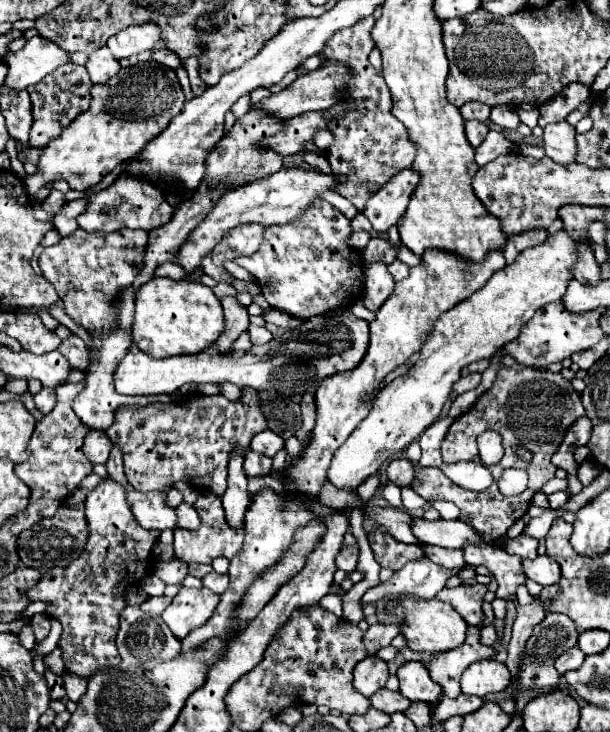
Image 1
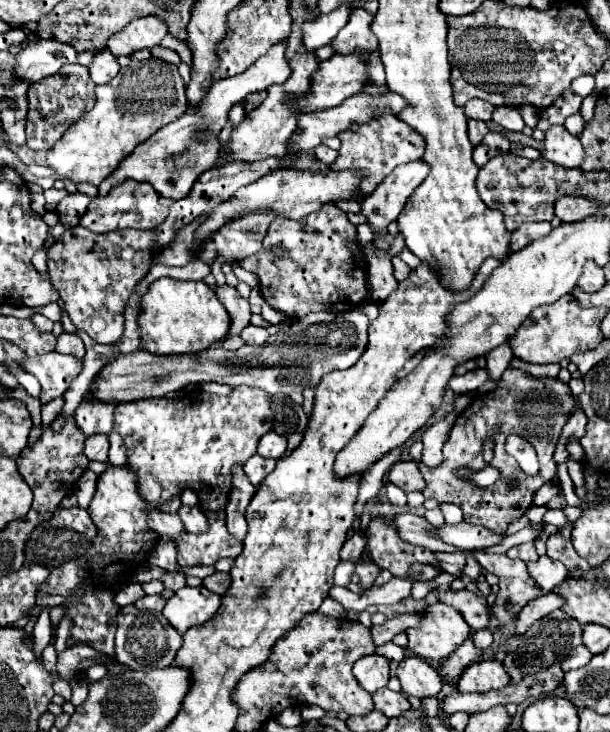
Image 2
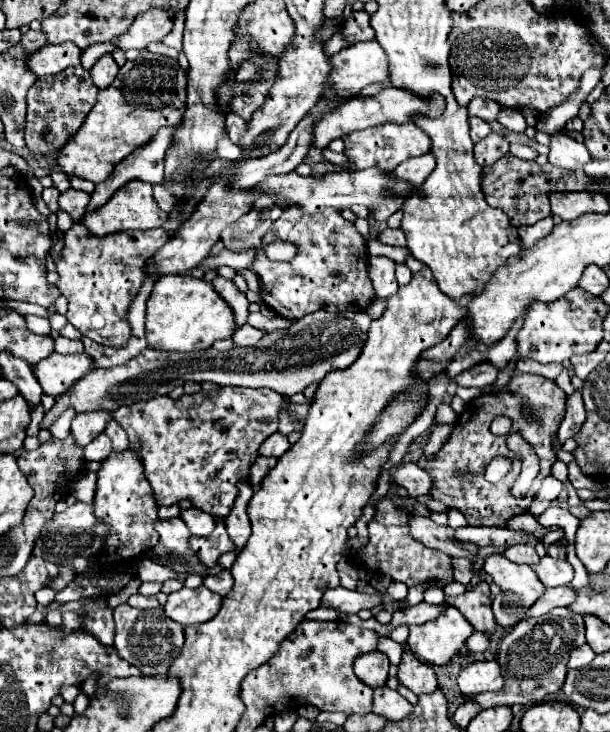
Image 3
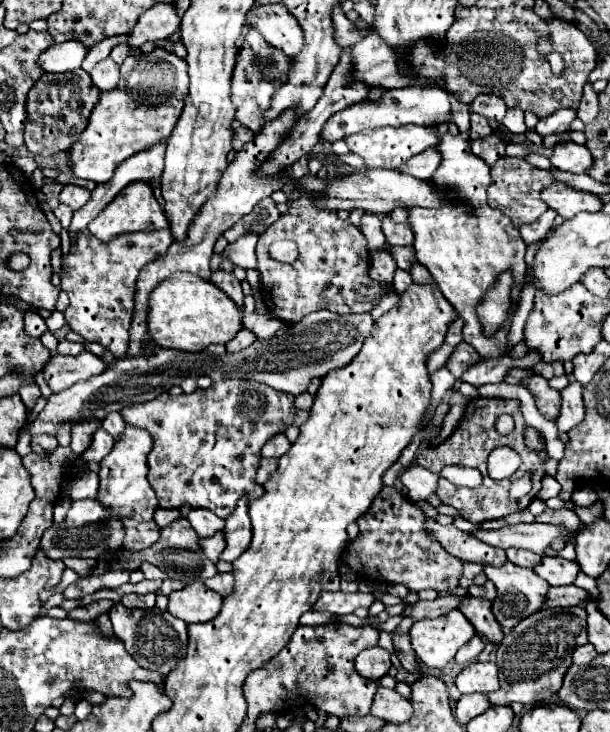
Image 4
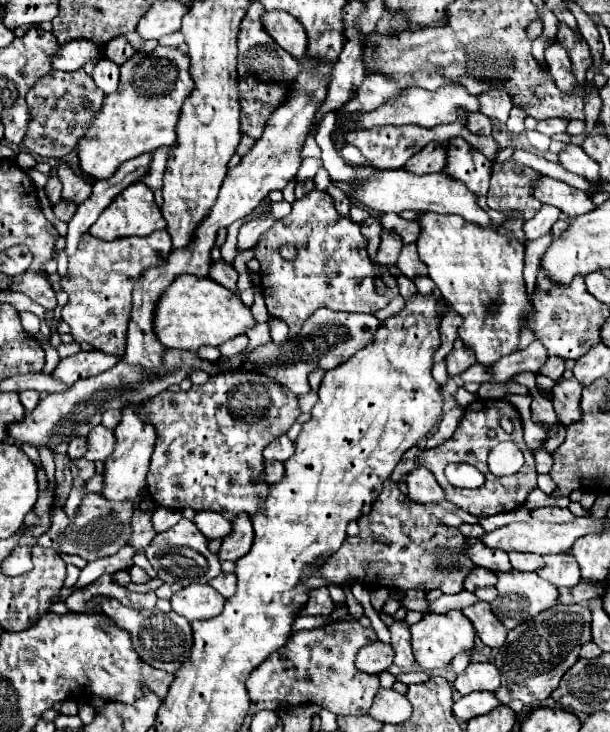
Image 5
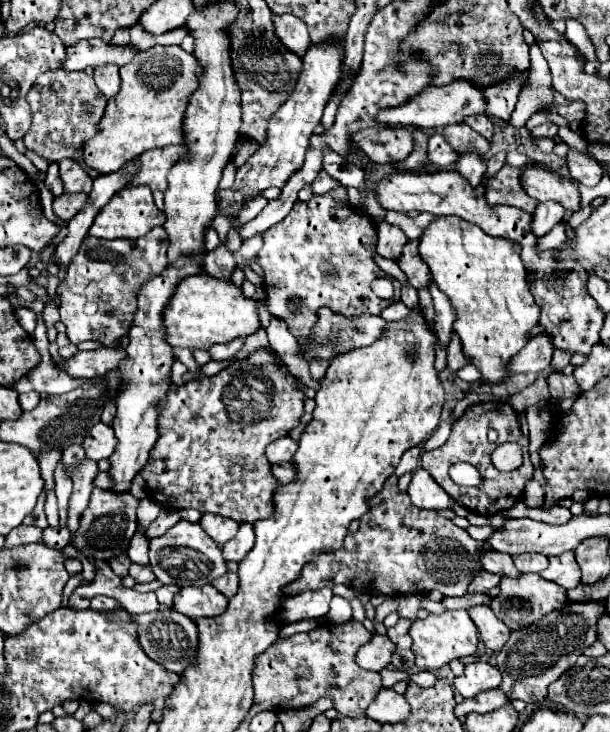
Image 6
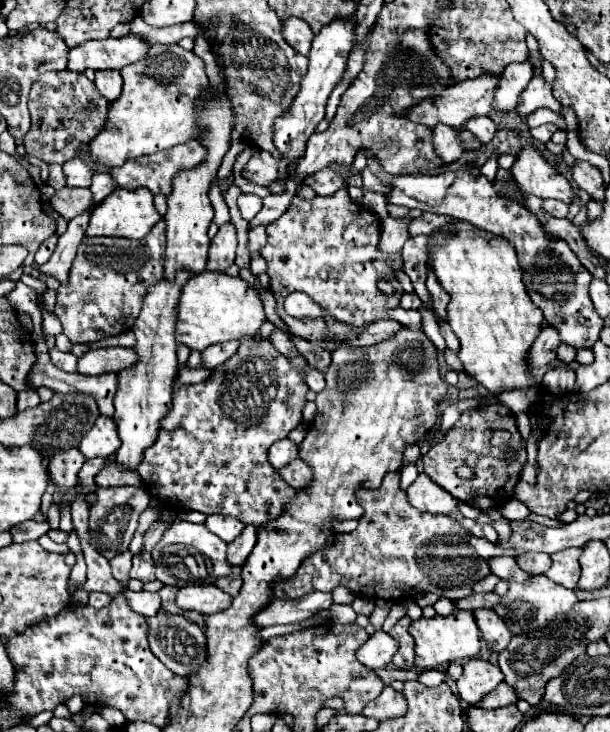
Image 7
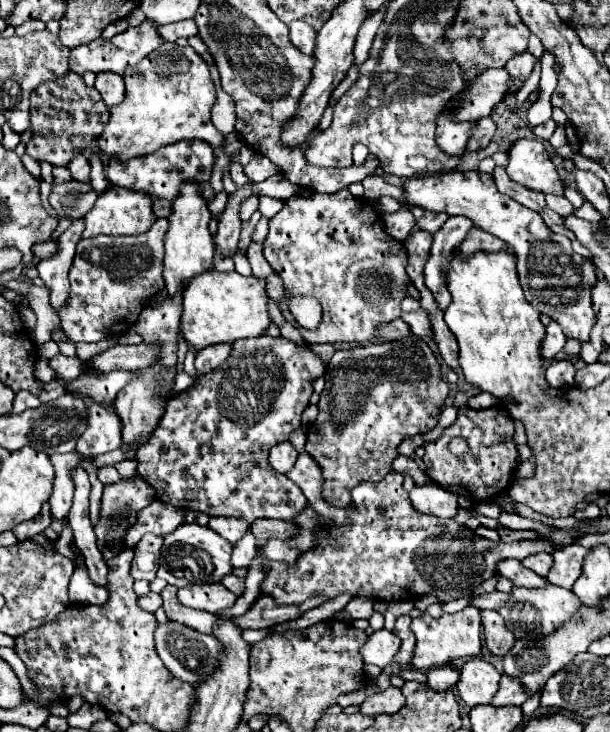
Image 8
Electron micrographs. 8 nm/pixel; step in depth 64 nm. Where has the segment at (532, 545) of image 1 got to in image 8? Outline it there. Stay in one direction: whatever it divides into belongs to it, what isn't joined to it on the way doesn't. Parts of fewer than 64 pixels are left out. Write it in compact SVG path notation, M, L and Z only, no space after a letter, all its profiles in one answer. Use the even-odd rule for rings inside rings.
M538 552L538 554L532 554L532 556L526 556L522 560L522 564L526 568L530 568L532 572L536 572L538 576L546 576L550 566L552 566L552 556L548 552Z

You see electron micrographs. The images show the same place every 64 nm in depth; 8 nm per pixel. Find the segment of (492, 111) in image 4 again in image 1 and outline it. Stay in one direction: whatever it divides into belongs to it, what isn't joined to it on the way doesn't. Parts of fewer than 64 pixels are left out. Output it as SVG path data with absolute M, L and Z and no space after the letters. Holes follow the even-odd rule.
M468 102L464 106L460 106L460 114L464 120L478 120L478 122L486 122L490 118L490 108L482 102Z

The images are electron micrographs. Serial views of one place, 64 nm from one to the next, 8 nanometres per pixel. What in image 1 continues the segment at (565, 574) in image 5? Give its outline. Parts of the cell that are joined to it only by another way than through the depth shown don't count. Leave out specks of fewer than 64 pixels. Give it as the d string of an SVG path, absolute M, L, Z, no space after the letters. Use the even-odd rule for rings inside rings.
M538 556L536 560L524 558L522 568L524 568L526 578L530 578L542 586L550 586L550 584L556 584L556 580L560 580L560 566L550 556Z

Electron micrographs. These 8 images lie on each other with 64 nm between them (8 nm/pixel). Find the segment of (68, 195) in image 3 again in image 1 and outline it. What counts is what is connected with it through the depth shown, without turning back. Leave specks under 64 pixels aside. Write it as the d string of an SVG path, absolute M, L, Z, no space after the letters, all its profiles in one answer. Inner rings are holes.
M86 200L68 202L68 204L64 204L62 210L54 216L52 224L54 224L54 228L58 230L60 236L70 236L70 234L78 228L76 218L80 216L80 212L84 212L84 204L86 204Z

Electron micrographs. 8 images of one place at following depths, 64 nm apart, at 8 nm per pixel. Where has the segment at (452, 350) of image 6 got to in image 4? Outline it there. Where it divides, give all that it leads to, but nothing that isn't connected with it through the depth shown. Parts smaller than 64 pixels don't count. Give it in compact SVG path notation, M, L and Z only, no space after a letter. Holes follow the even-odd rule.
M462 342L462 344L458 344L458 348L452 352L446 368L450 370L450 374L452 374L454 378L460 378L462 372L464 372L468 366L476 364L476 362L480 362L480 354L478 354L470 344Z

